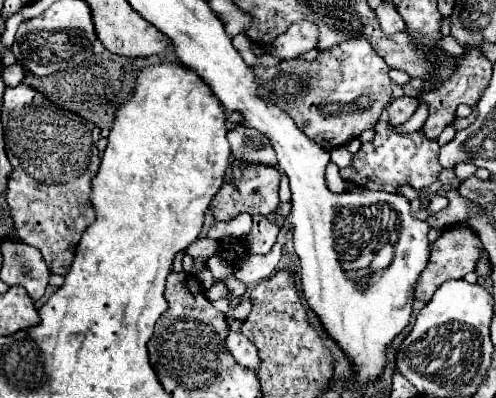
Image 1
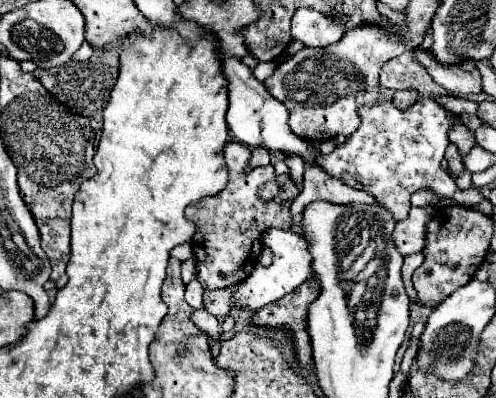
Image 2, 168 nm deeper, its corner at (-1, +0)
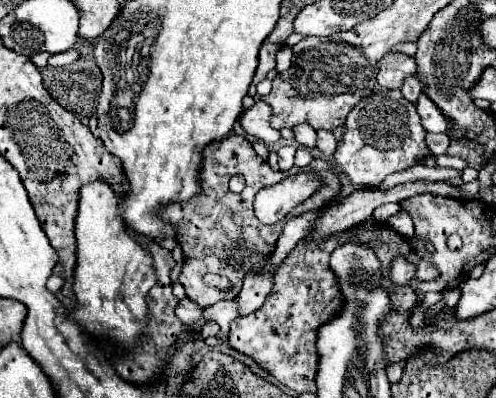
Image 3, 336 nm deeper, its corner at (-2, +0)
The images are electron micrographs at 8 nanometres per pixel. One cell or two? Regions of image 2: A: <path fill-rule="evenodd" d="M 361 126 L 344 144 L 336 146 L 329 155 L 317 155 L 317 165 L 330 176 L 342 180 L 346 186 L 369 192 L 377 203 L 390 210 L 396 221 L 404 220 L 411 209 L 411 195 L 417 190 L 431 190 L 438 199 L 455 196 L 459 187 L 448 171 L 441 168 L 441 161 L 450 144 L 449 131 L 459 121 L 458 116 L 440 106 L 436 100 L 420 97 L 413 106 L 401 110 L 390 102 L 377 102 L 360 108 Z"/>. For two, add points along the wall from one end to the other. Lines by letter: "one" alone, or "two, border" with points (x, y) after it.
A: one

